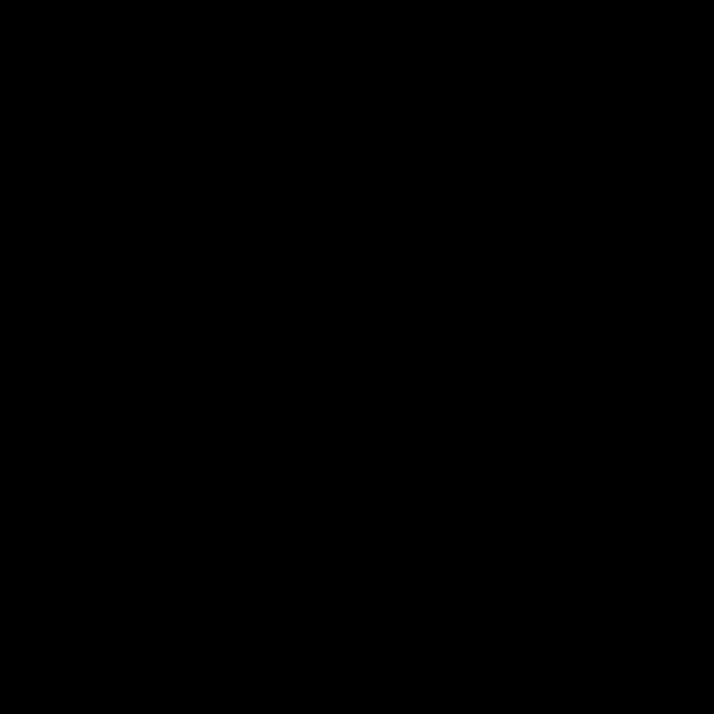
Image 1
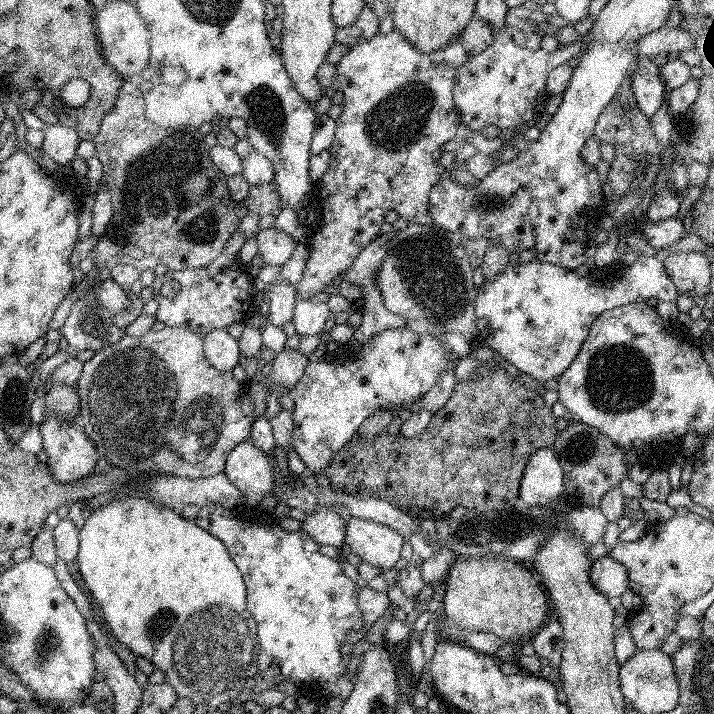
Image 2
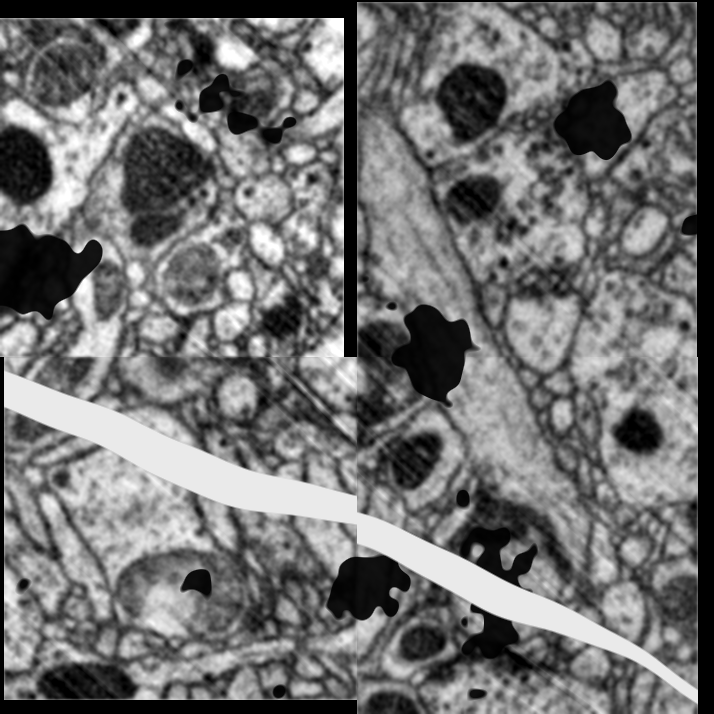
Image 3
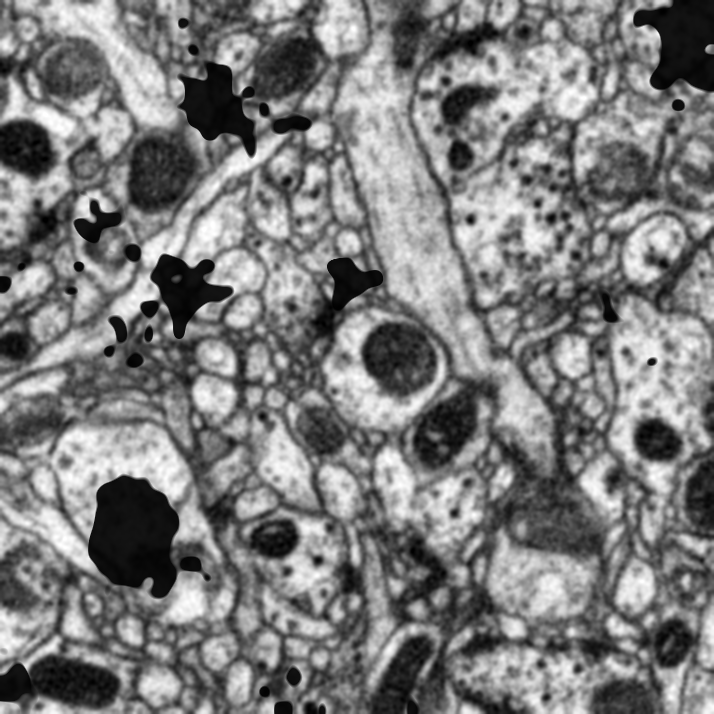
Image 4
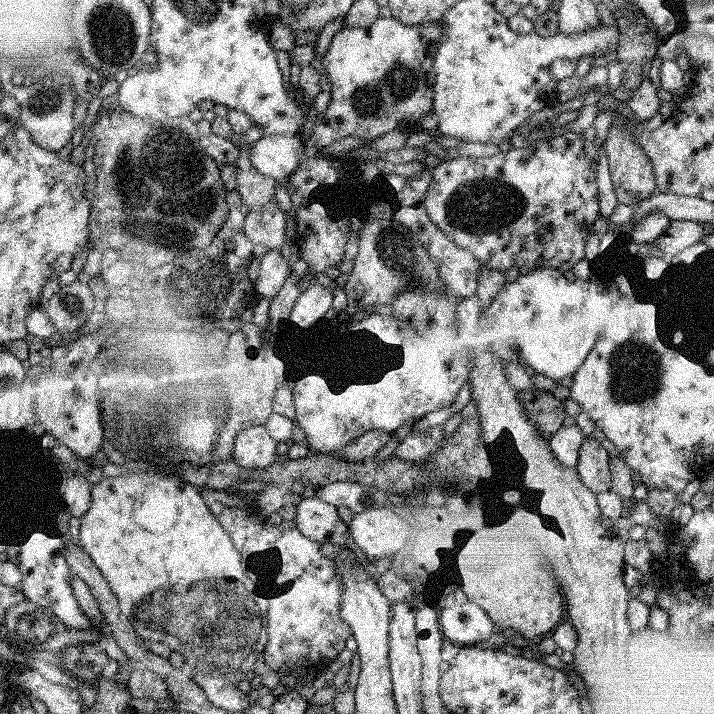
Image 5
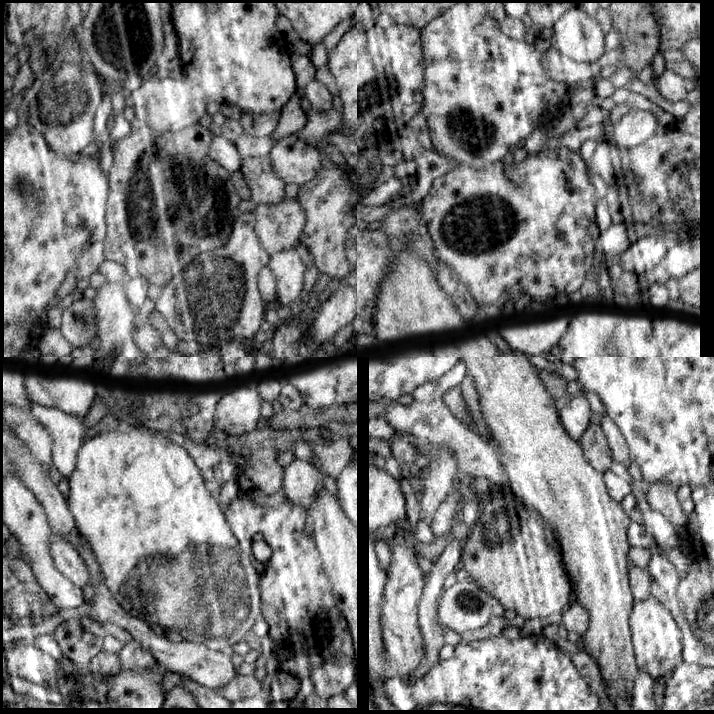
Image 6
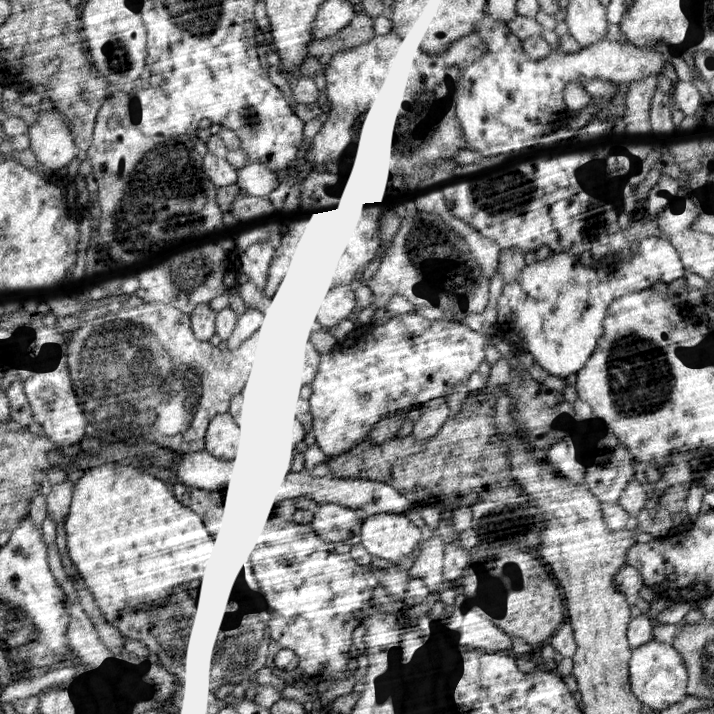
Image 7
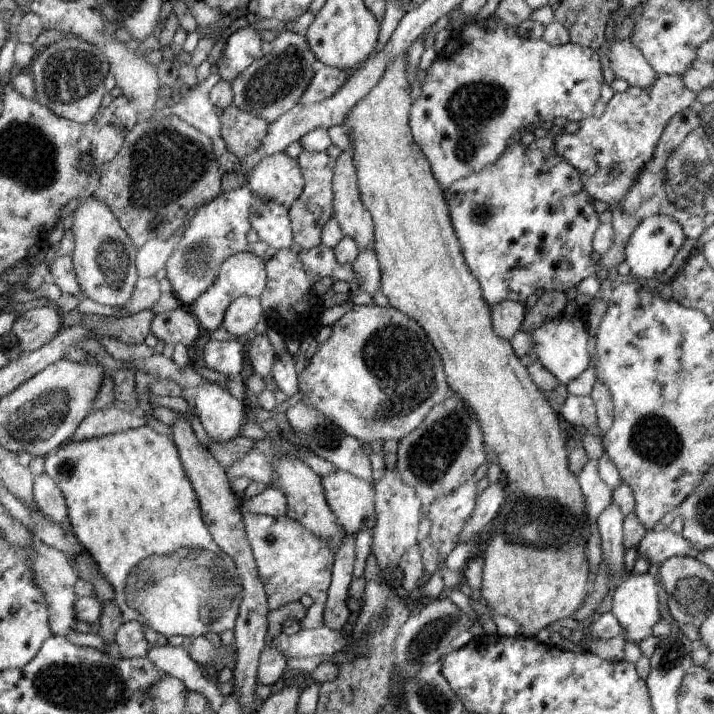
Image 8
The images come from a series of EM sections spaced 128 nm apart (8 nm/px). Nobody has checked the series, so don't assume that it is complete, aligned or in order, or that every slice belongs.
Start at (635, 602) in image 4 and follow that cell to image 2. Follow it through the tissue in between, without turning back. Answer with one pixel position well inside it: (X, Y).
(649, 679)

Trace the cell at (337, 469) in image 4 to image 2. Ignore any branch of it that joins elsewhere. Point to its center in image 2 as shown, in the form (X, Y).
(379, 546)

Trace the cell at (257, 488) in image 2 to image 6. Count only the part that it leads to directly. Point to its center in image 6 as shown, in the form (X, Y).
(239, 413)

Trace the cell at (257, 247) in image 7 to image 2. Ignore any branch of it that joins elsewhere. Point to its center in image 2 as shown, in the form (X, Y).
(282, 297)

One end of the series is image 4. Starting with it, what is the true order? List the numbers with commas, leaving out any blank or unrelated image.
4, 8, 3, 6, 5, 7, 2

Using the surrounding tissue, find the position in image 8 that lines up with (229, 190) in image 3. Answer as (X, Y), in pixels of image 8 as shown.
(239, 181)

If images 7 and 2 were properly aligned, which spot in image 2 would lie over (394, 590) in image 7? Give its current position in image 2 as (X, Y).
(378, 589)

